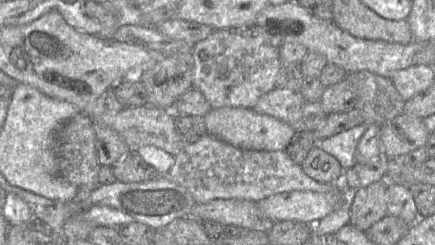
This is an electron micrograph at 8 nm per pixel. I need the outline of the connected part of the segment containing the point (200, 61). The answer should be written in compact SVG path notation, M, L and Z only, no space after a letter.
M268 26L214 30L193 46L193 87L203 93L212 109L253 109L260 97L276 87L276 77L282 67L281 45L280 30Z

